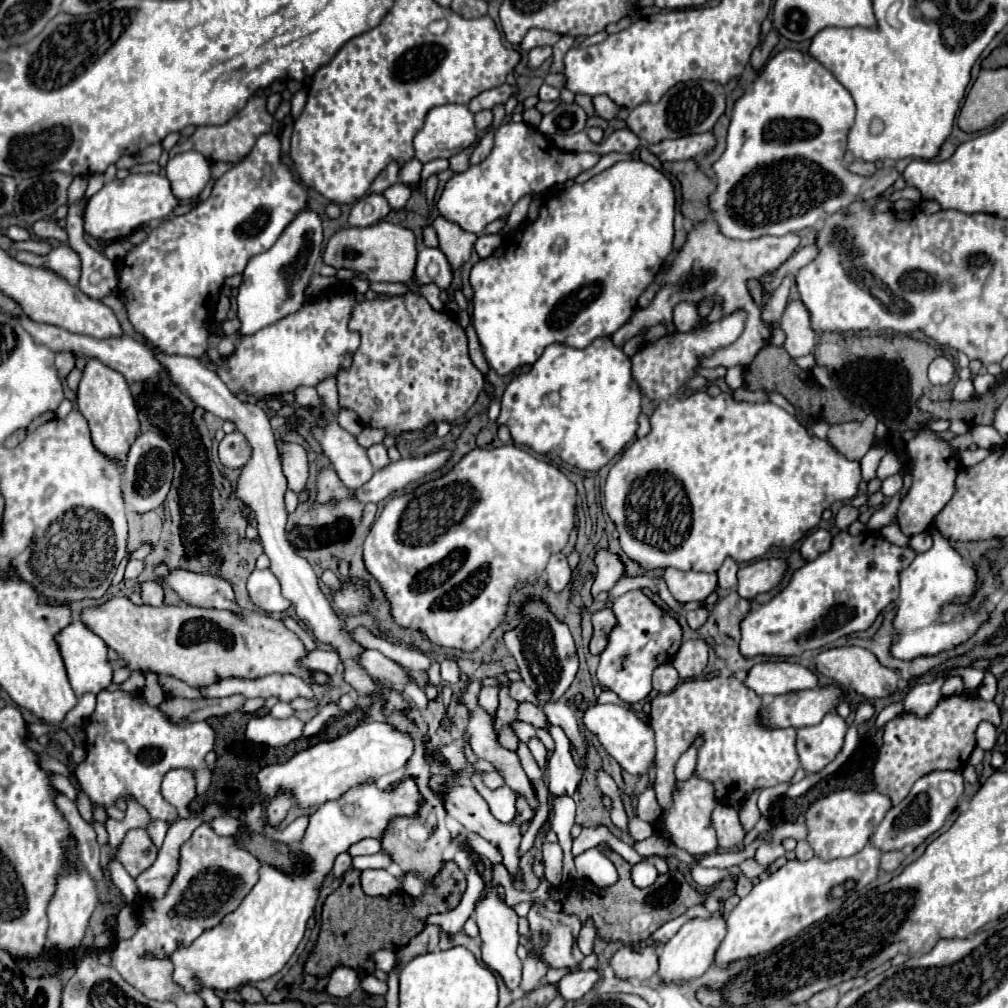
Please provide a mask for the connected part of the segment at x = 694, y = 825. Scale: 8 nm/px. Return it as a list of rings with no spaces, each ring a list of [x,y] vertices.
[[[692,774],[686,782],[676,782],[672,790],[672,804],[668,810],[662,812],[662,816],[656,820],[662,832],[670,836],[670,842],[676,844],[680,850],[688,852],[694,858],[706,856],[718,848],[716,840],[716,828],[712,824],[712,812],[720,802],[714,794],[714,784],[710,780],[700,778],[698,774]]]

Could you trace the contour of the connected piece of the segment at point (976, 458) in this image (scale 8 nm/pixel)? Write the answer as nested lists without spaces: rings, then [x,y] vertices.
[[[976,448],[976,450],[966,449],[960,453],[960,461],[965,467],[970,467],[982,462],[990,452],[984,448]]]

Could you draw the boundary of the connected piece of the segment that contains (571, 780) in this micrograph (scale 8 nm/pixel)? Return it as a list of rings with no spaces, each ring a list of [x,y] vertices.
[[[548,724],[548,730],[554,738],[554,752],[548,758],[548,788],[552,796],[560,796],[560,794],[574,794],[576,788],[582,782],[584,776],[584,768],[578,766],[572,758],[572,744],[570,738],[566,736],[566,732],[560,726]]]

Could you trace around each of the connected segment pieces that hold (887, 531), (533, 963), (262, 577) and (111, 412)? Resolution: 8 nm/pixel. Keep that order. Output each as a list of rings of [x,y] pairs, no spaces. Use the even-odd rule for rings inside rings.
[[[896,522],[884,526],[880,532],[882,532],[882,536],[884,536],[888,542],[896,542],[898,546],[908,546],[908,538],[900,532],[900,528],[896,526]]]
[[[528,954],[526,962],[524,962],[524,970],[522,970],[522,984],[520,984],[520,990],[524,994],[536,990],[536,986],[540,984],[540,980],[546,976],[546,970],[544,964],[540,964],[540,960],[536,960],[536,956]]]
[[[254,570],[248,576],[246,588],[250,600],[264,612],[280,614],[290,606],[290,602],[280,592],[280,582],[276,580],[276,576],[272,576],[270,570]]]
[[[88,358],[78,386],[78,408],[90,424],[92,442],[96,444],[96,448],[104,452],[108,458],[114,458],[120,464],[124,464],[124,456],[128,454],[128,448],[136,440],[136,432],[140,428],[134,398],[124,376],[102,364],[98,358]]]

